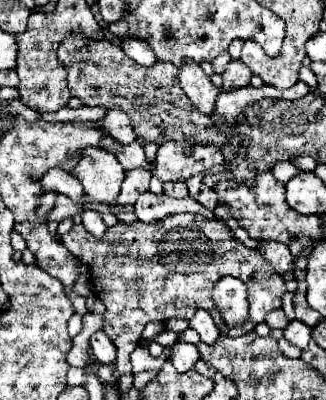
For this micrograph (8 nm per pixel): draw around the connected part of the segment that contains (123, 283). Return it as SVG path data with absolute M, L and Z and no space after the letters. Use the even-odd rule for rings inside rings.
M170 214L162 220L144 224L134 222L126 226L118 222L108 228L102 240L94 240L84 226L72 226L60 240L62 244L90 268L90 282L94 294L106 306L104 332L114 342L118 356L114 362L116 376L132 372L130 352L138 346L140 334L148 322L164 322L168 318L190 320L198 308L210 312L224 336L242 336L264 322L266 314L282 306L286 292L284 280L276 274L260 254L238 240L216 240L220 224L206 222L200 214ZM222 276L236 276L248 286L250 316L248 322L238 328L228 328L220 316L214 316L214 304L210 290Z

